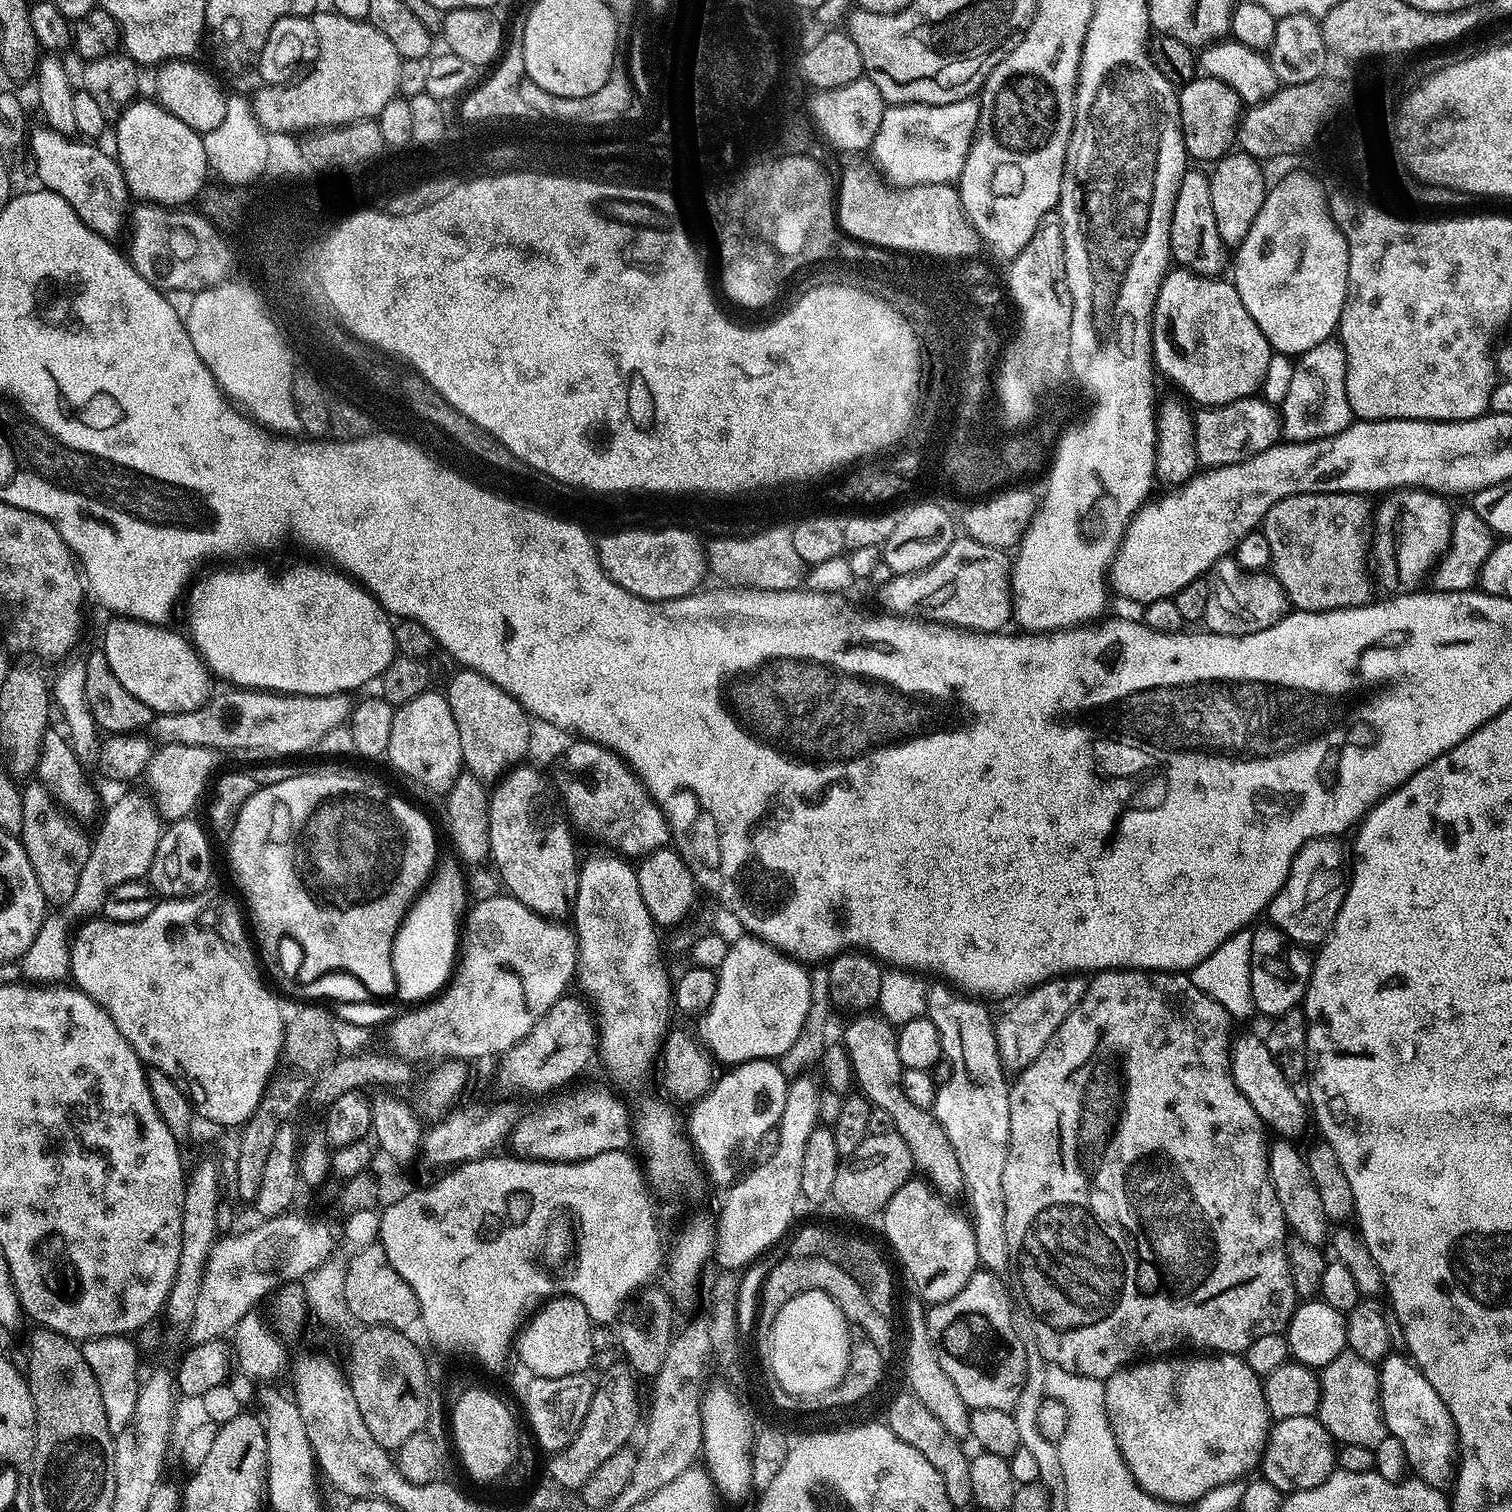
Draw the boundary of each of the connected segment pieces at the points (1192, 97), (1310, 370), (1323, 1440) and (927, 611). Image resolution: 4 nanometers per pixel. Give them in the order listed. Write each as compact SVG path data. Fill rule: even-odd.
M1197 75L1196 79L1179 89L1180 130L1184 148L1193 161L1215 162L1233 147L1238 136L1238 121L1242 115L1242 101L1222 82L1212 76Z
M1339 339L1318 342L1310 350L1295 357L1290 390L1278 415L1285 441L1298 444L1338 434L1354 422L1350 402L1346 398L1346 354Z
M1316 1416L1286 1418L1275 1421L1268 1429L1268 1441L1264 1457L1258 1465L1262 1478L1270 1482L1282 1494L1310 1490L1322 1482L1336 1468L1336 1450L1332 1435L1322 1426Z
M966 535L952 541L950 550L938 558L926 570L897 576L893 574L890 582L879 585L880 604L885 613L899 618L915 618L920 622L935 622L940 626L951 626L969 632L996 634L1007 620L1013 619L1012 591L1010 589L1010 556L1003 548L982 546Z

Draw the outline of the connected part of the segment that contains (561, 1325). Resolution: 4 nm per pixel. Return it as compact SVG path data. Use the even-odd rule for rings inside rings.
M553 1296L545 1299L527 1317L514 1340L514 1352L532 1371L533 1377L566 1378L587 1373L592 1360L592 1331L594 1325L586 1306L572 1296Z

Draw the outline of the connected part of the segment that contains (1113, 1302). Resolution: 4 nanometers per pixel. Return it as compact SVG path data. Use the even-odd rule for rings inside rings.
M1139 968L1097 972L1088 980L1088 989L1082 1002L1078 1002L1078 1006L1069 1014L1066 1022L1062 1022L1062 1026L1058 1026L1058 1030L1054 1030L1054 1034L1050 1038L1050 1042L1046 1042L1042 1054L1038 1054L1038 1058L1034 1058L1034 1062L1030 1066L1019 1069L1017 1076L1020 1077L1011 1081L1008 1090L1010 1138L1008 1139L1006 1170L1002 1174L1002 1188L1005 1190L1006 1202L1006 1241L1009 1242L1011 1271L1014 1274L1016 1272L1016 1280L1020 1283L1020 1292L1024 1295L1023 1307L1032 1318L1038 1347L1049 1364L1057 1364L1062 1366L1062 1370L1070 1370L1079 1376L1105 1381L1120 1368L1139 1361L1141 1358L1160 1358L1165 1354L1175 1353L1172 1352L1175 1348L1192 1347L1192 1350L1207 1350L1212 1354L1243 1354L1250 1346L1250 1342L1264 1337L1265 1334L1283 1333L1287 1329L1292 1311L1296 1309L1298 1303L1284 1249L1284 1242L1290 1235L1290 1229L1284 1223L1282 1206L1278 1206L1278 1194L1270 1182L1268 1173L1269 1141L1264 1140L1266 1125L1258 1118L1254 1106L1250 1106L1250 1102L1246 1102L1242 1090L1238 1090L1232 1077L1232 1068L1228 1064L1230 1055L1228 1023L1230 1023L1230 1017L1226 1009L1218 1006L1218 1002L1214 1002L1214 998L1202 994L1202 990L1198 990L1198 986L1194 986L1191 975L1182 972L1146 972Z

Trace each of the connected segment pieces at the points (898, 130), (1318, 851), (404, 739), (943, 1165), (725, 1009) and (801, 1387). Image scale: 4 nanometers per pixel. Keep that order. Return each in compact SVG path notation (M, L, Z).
M979 99L953 104L894 104L885 107L882 126L874 138L870 155L892 186L952 184L959 181L972 135L978 126Z
M1330 836L1307 840L1294 854L1290 874L1266 909L1271 927L1277 928L1297 946L1319 946L1328 937L1332 923L1344 901L1346 887L1346 852L1340 849L1341 841Z
M434 691L420 693L413 701L396 708L386 760L402 775L417 780L422 787L444 794L460 776L464 759L458 726L454 726L454 714L450 714L448 697L443 691Z
M856 1014L852 1021L844 1028L844 1037L842 1043L848 1052L848 1057L852 1063L852 1075L854 1084L857 1089L864 1091L864 1096L869 1100L868 1104L873 1108L886 1110L890 1114L891 1121L895 1131L910 1146L912 1162L917 1169L923 1174L923 1177L929 1181L936 1190L942 1194L948 1192L961 1191L964 1188L962 1170L958 1167L958 1158L954 1158L954 1148L950 1146L950 1140L942 1130L939 1122L936 1121L935 1115L927 1108L914 1106L910 1098L906 1098L906 1090L902 1090L902 1074L905 1068L901 1066L898 1058L898 1046L896 1045L897 1029L893 1027L880 1014Z
M747 934L741 940L733 939L728 946L726 962L718 970L716 981L718 990L714 994L714 1002L699 1017L699 1043L710 1053L713 1061L721 1060L724 1066L749 1064L751 1060L776 1060L784 1056L790 1046L794 1046L798 1034L802 1034L802 1026L806 1026L806 1018L810 1014L812 1002L812 977L809 969L799 960L772 947L764 940Z
M810 1290L790 1298L774 1318L767 1333L767 1352L774 1374L795 1398L818 1396L838 1386L846 1374L850 1354L849 1324L834 1298L822 1290Z

